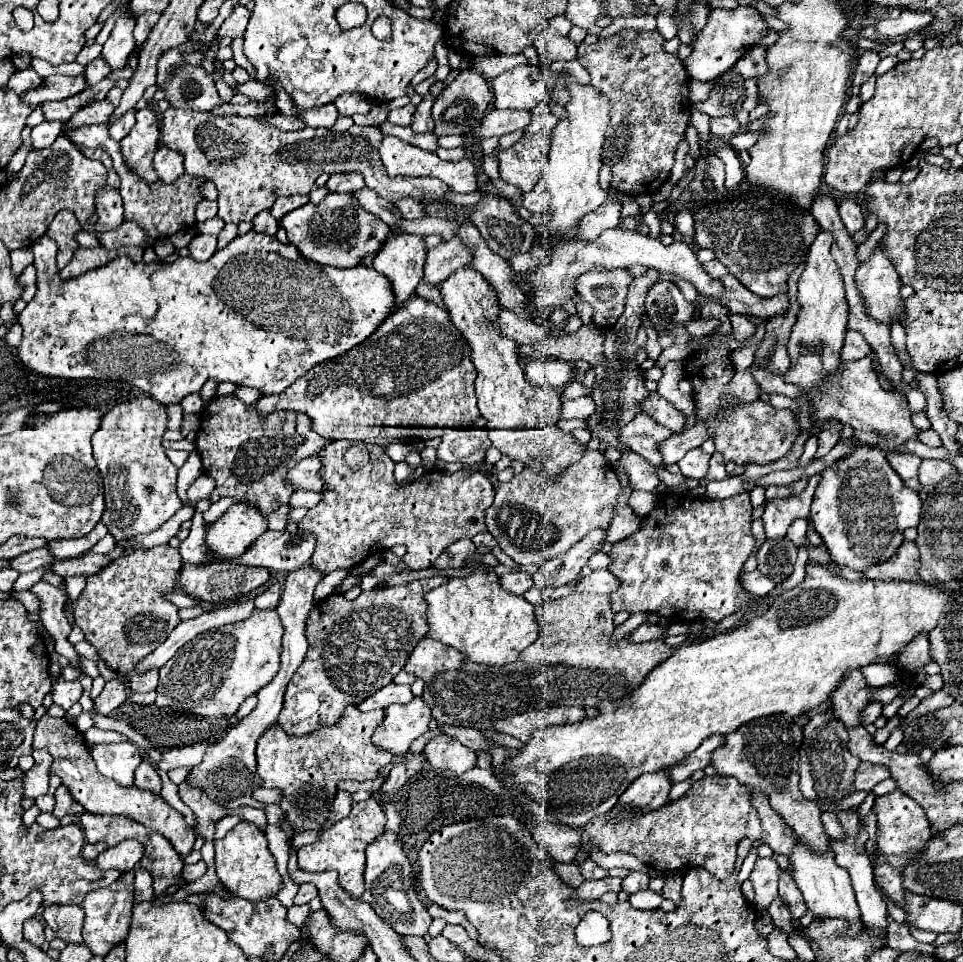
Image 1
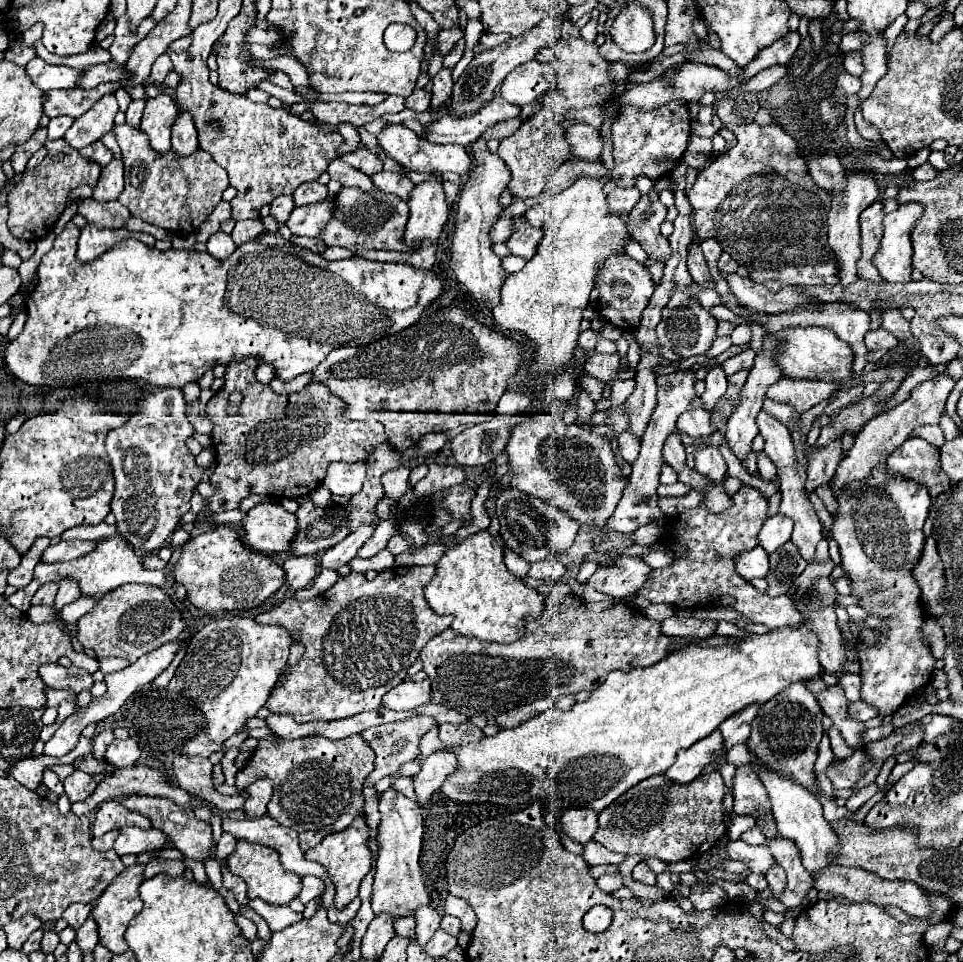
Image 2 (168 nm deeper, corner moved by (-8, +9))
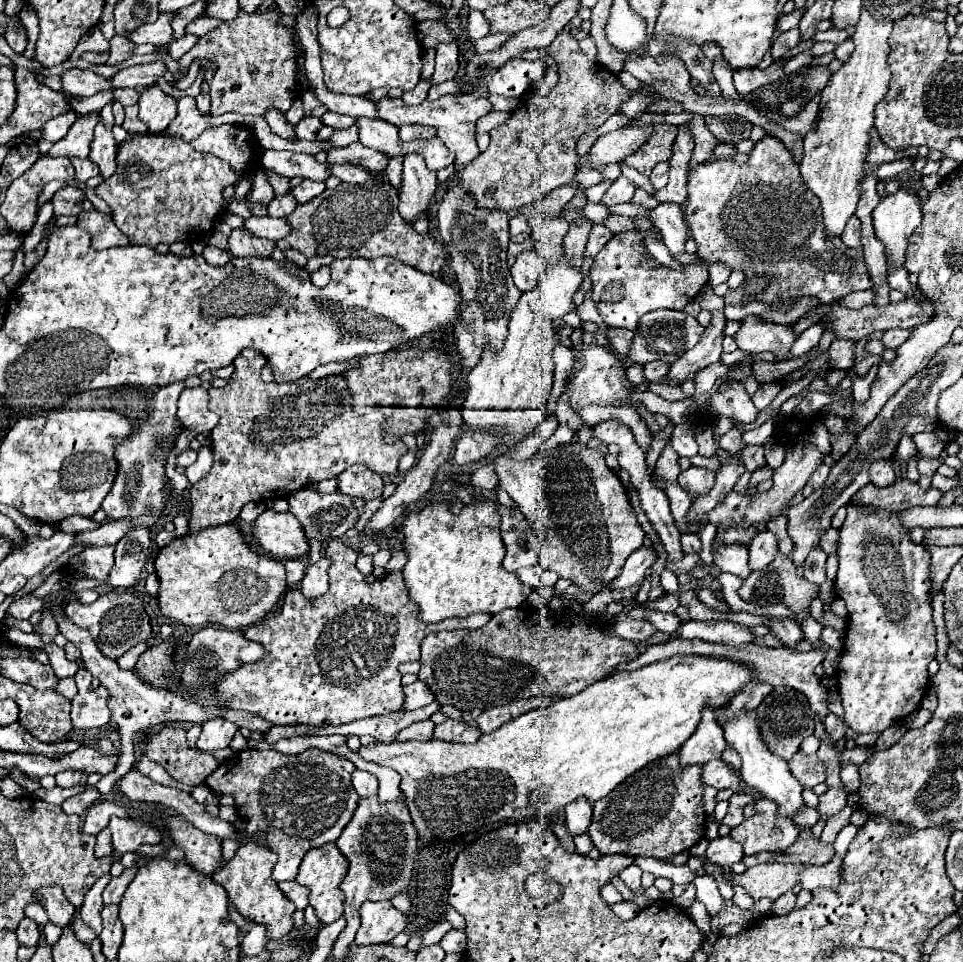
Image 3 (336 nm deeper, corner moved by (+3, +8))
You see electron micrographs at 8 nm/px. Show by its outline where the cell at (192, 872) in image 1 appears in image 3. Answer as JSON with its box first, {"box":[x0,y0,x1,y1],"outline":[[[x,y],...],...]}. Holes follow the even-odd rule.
{"box":[103,868,137,904],"outline":[[[129,868],[129,870],[123,870],[121,876],[113,878],[103,892],[103,904],[119,904],[123,898],[123,892],[131,884],[131,880],[135,878],[135,872],[137,872],[137,868]]]}

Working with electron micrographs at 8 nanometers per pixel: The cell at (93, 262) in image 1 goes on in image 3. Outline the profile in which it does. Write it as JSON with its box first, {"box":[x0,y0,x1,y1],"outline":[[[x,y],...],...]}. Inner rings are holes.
{"box":[77,210,129,250],"outline":[[[99,210],[79,214],[77,226],[89,232],[93,250],[103,250],[103,248],[109,248],[109,246],[127,246],[129,244],[129,236],[125,236],[113,224],[113,220],[105,214],[101,214]]]}

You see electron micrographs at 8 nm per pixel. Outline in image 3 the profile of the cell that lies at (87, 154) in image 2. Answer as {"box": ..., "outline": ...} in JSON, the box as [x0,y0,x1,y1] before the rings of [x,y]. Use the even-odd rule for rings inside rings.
{"box":[71,158,99,182],"outline":[[[71,158],[71,164],[75,166],[75,178],[77,178],[79,182],[85,182],[85,180],[89,180],[91,176],[97,176],[97,174],[99,174],[99,168],[97,168],[95,162],[91,162],[89,158],[83,158],[83,160]]]}

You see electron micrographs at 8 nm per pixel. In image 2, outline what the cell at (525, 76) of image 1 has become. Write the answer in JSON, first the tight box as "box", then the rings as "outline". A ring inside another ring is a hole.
{"box":[500,61,556,105],"outline":[[[528,61],[518,65],[500,85],[500,93],[514,105],[532,103],[538,95],[548,93],[556,87],[556,73],[552,63]]]}

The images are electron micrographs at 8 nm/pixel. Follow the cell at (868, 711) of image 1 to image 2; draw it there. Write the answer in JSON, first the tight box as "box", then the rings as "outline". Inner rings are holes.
{"box":[848,701,878,721],"outline":[[[856,701],[856,703],[850,703],[848,705],[848,715],[852,717],[852,719],[856,719],[856,721],[868,721],[868,719],[872,719],[872,717],[876,717],[878,713],[874,711],[874,707],[866,707],[866,703],[862,703],[862,701]]]}

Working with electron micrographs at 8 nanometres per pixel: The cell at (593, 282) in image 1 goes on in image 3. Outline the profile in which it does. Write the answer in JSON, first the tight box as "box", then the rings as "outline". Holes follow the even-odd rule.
{"box":[591,230,707,330],"outline":[[[635,230],[615,234],[615,238],[609,240],[603,246],[603,250],[595,256],[591,268],[591,280],[593,280],[591,298],[597,304],[601,318],[611,328],[635,330],[639,318],[651,310],[659,308],[683,310],[683,306],[691,302],[707,282],[707,268],[703,264],[691,264],[685,266],[685,270],[671,270],[665,266],[645,270],[639,266],[641,254],[647,254],[647,250],[643,246],[641,234]]]}

